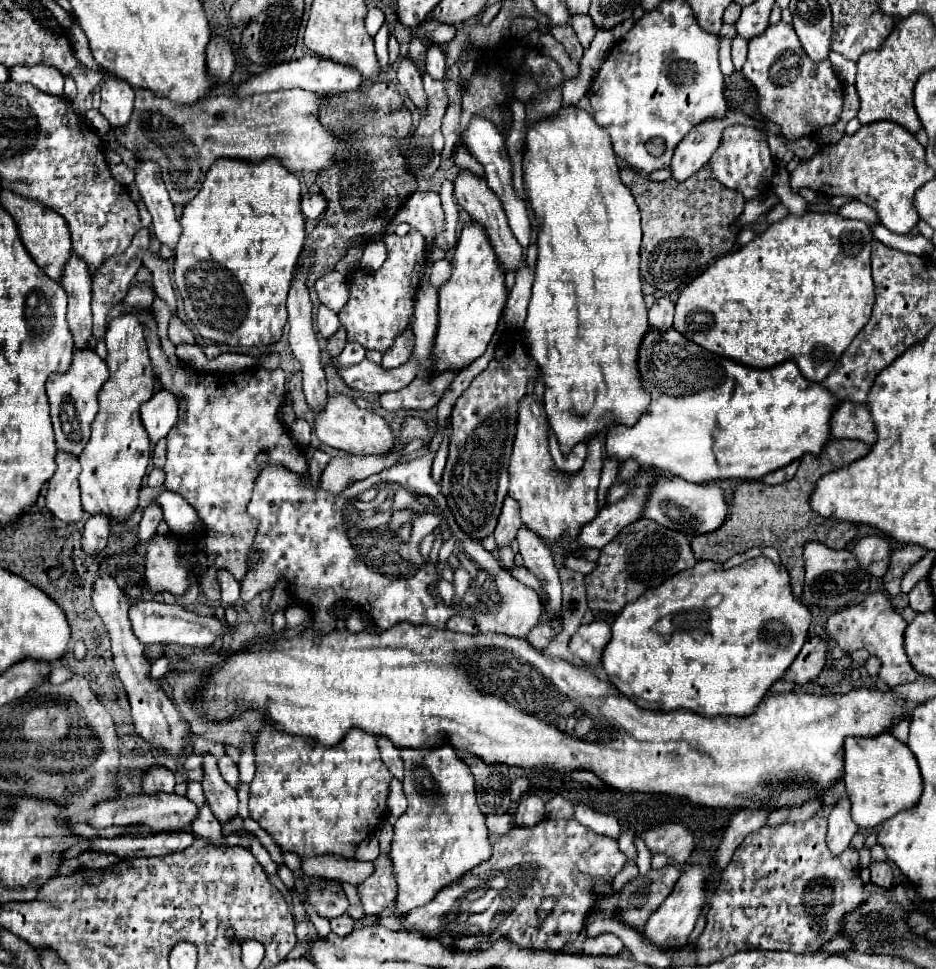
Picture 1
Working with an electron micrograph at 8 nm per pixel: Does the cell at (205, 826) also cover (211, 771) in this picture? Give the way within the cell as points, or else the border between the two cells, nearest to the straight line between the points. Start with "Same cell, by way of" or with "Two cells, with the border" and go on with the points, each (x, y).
Two cells, with the border (206, 803), (209, 805), (211, 812), (213, 812), (213, 814), (215, 815), (215, 818), (217, 818), (217, 820), (222, 825)

